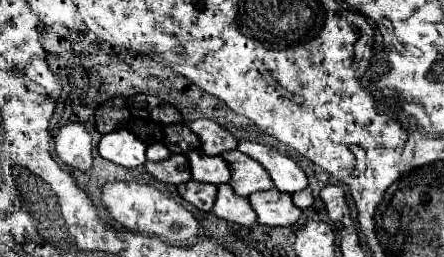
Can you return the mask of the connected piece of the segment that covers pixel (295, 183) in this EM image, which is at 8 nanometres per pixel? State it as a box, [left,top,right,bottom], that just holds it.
[235,141,307,195]

